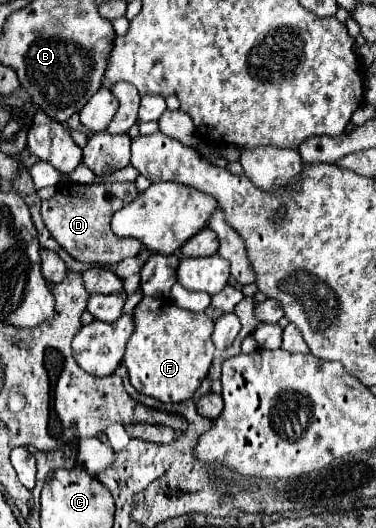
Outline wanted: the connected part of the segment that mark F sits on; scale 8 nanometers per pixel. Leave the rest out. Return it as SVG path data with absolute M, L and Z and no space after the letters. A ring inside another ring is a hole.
M144 297L134 309L136 331L126 343L124 365L130 383L138 393L150 395L162 403L180 403L194 395L214 359L212 327L214 321L206 313L188 313L172 305L170 299Z

